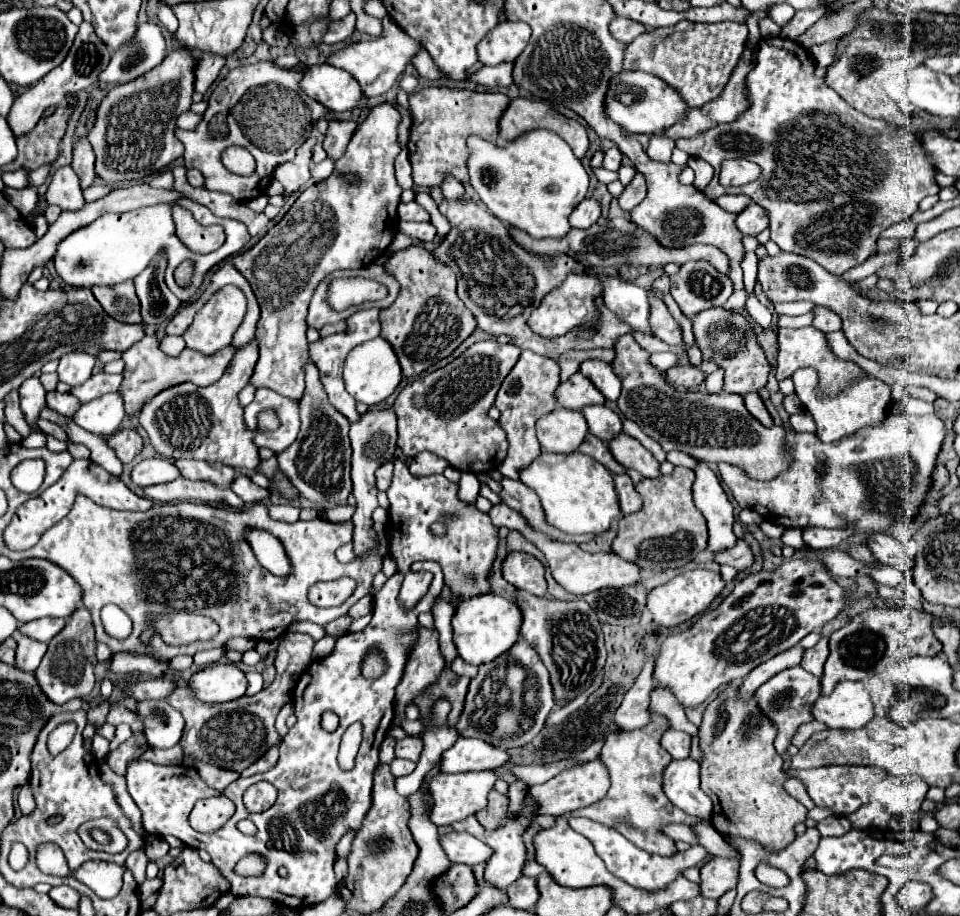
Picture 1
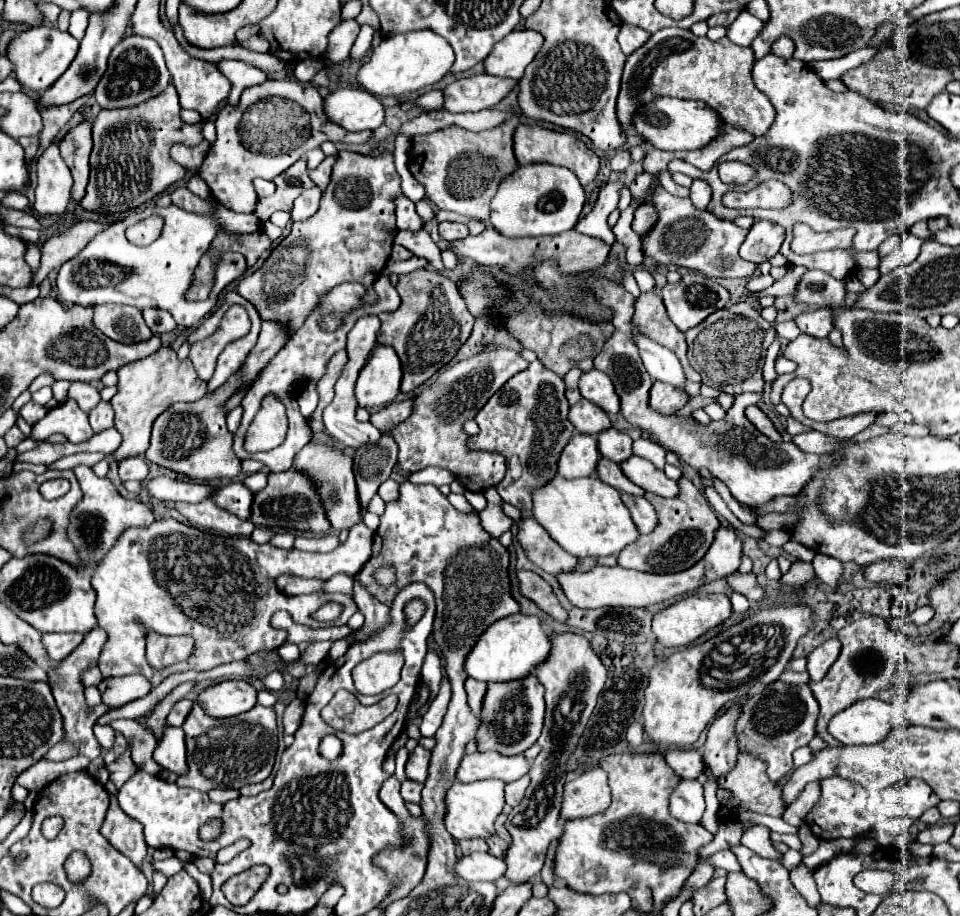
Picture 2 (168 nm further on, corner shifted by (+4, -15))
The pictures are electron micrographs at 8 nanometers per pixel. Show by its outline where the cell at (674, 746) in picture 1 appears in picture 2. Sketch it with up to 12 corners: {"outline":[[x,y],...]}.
{"outline":[[698,750],[662,752],[666,764],[686,780],[698,778],[704,760]]}

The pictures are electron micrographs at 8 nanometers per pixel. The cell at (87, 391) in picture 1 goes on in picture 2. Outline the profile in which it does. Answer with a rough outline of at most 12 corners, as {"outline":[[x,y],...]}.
{"outline":[[98,402],[90,410],[94,432],[114,426],[110,402]]}

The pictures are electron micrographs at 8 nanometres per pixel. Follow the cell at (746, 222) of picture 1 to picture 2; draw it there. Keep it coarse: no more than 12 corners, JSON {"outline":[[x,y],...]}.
{"outline":[[756,220],[740,246],[740,256],[760,264],[784,240],[784,228]]}

